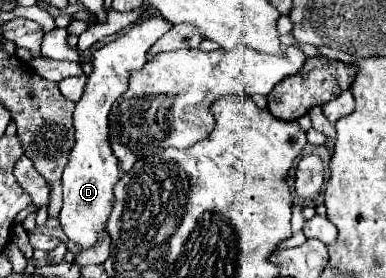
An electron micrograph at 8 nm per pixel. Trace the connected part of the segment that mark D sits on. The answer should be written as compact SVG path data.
M161 16L145 18L143 22L131 26L117 40L93 52L93 72L85 84L83 98L73 112L75 146L69 152L69 162L63 170L63 208L59 214L67 238L75 244L81 244L83 250L91 248L97 242L97 234L105 230L105 222L109 218L113 202L113 188L121 178L117 158L109 146L109 110L113 102L127 90L131 70L141 70L145 66L149 48L165 32L169 32L171 26L173 24L169 24Z

